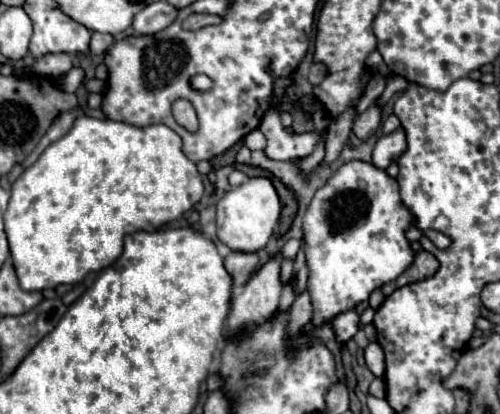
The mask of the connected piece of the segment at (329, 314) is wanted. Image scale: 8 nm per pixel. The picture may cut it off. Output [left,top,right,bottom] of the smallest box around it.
[303,159,415,327]

